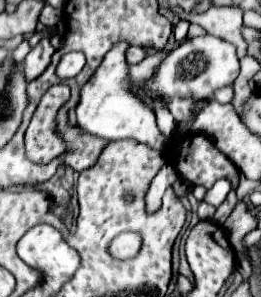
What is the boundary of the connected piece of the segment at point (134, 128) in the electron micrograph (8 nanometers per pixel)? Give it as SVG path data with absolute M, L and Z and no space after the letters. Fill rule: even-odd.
M116 43L92 75L92 79L82 87L80 93L80 105L76 107L78 123L82 129L86 129L92 135L104 137L104 139L134 139L138 143L144 143L154 149L164 149L166 137L160 133L156 125L156 117L152 107L142 99L140 89L130 81L128 63L126 63L126 49L128 43Z

